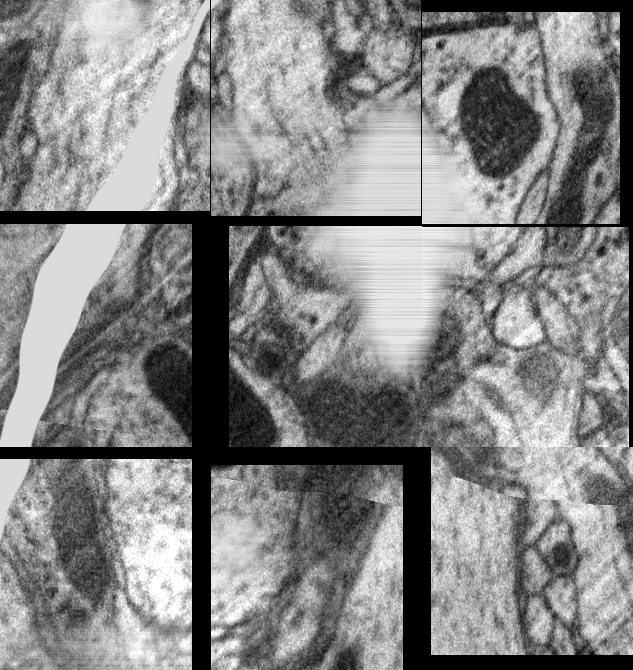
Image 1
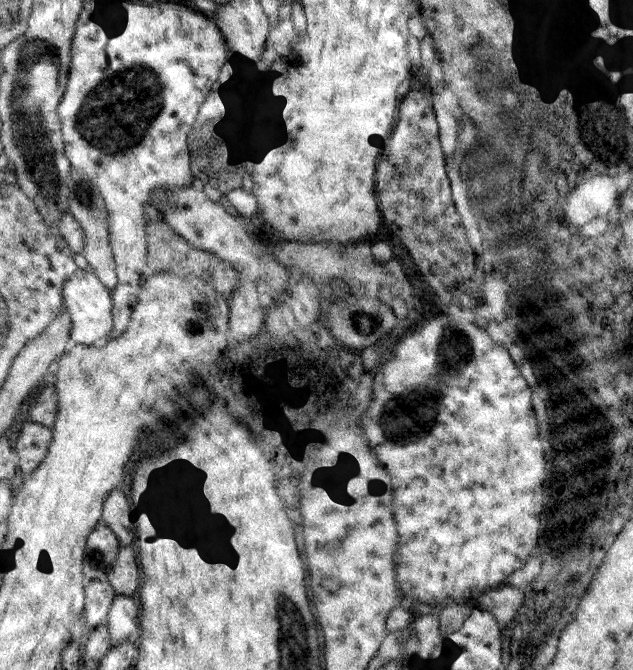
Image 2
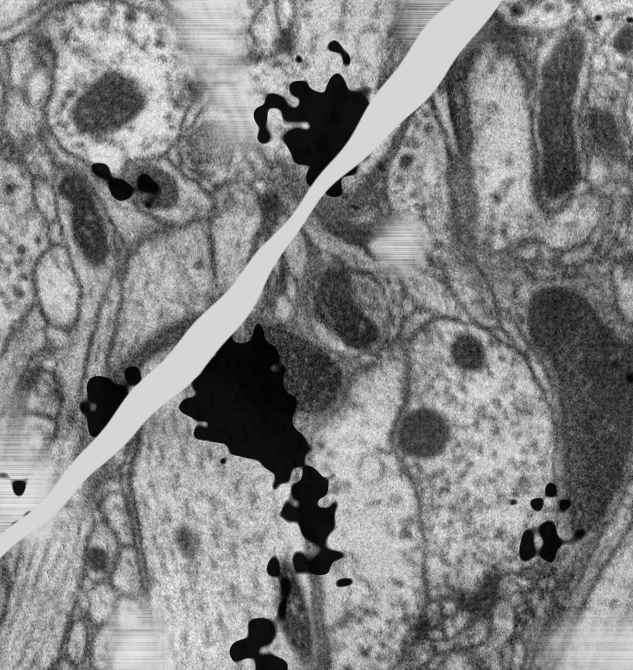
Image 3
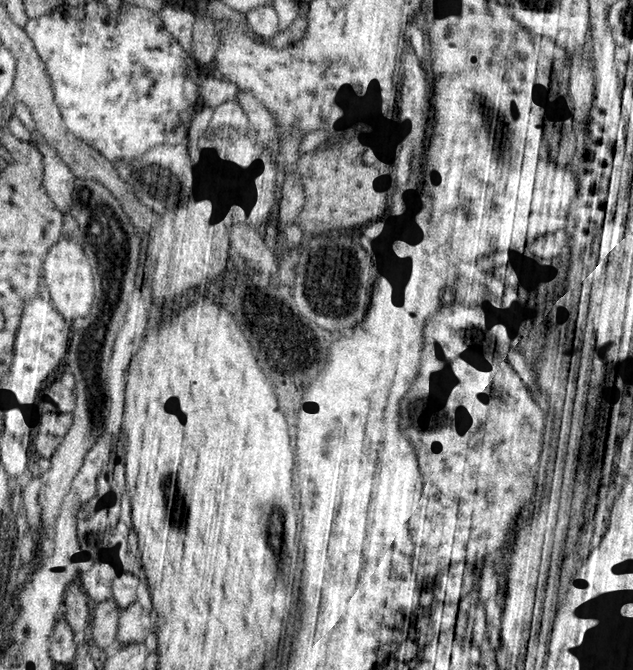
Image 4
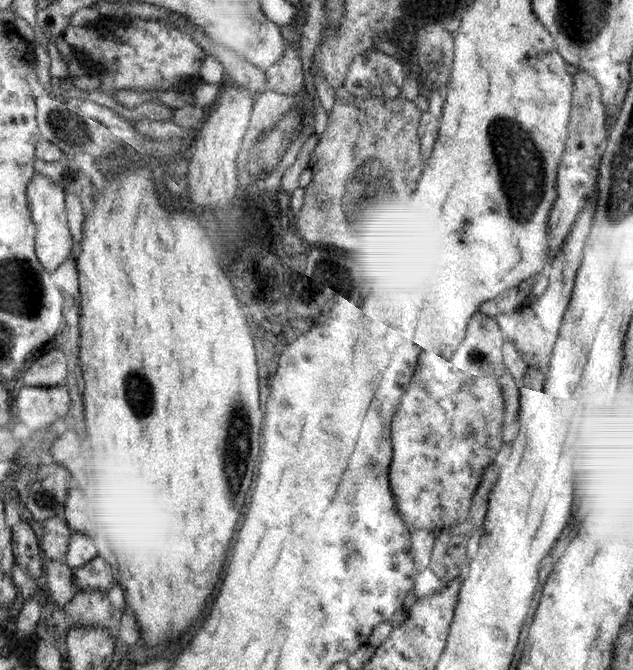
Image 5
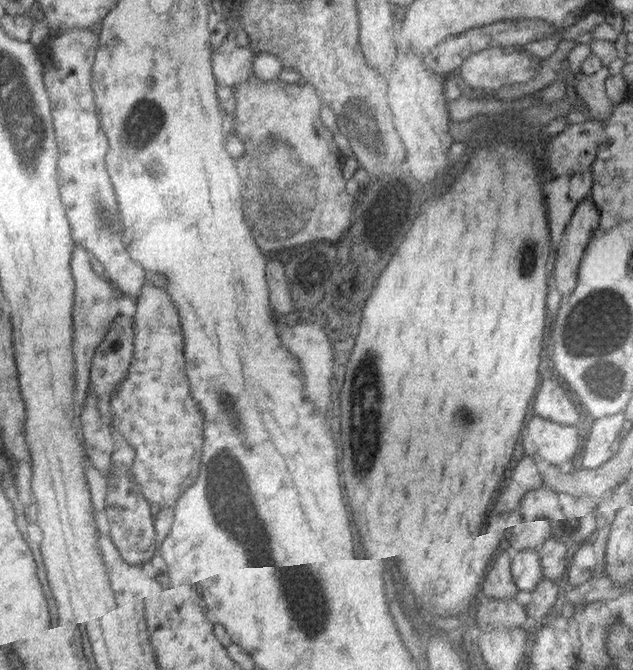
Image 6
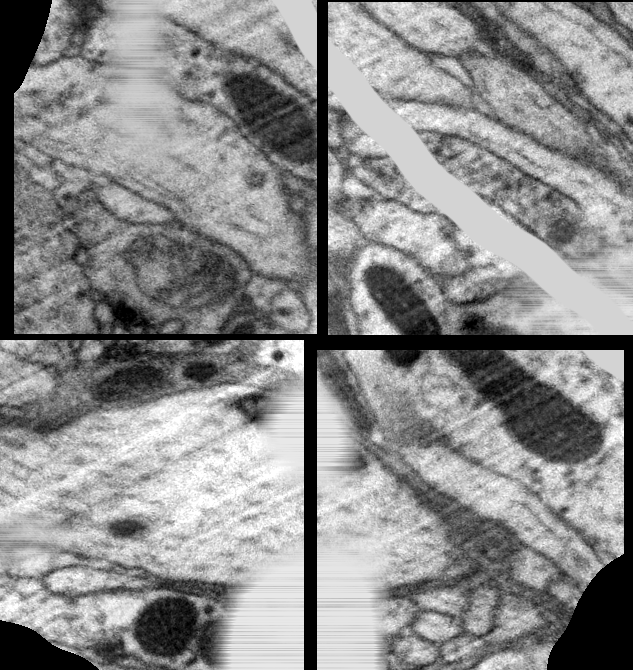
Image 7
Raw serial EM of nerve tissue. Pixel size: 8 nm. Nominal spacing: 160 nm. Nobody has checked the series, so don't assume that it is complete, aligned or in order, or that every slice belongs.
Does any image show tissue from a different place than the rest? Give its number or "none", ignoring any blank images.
none

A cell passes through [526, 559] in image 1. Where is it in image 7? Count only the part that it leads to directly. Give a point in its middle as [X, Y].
[389, 617]

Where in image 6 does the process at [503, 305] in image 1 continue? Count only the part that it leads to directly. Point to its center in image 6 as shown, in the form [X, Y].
[585, 221]

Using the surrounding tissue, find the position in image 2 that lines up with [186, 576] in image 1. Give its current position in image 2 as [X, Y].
[455, 557]

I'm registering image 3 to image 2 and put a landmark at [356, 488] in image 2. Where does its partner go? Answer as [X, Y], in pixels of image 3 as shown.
[372, 503]

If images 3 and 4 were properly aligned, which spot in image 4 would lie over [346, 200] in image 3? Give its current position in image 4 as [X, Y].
[350, 187]

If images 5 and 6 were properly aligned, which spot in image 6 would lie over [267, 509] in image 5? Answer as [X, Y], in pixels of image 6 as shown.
[320, 521]

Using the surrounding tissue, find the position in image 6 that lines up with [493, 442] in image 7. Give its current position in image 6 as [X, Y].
[306, 555]

